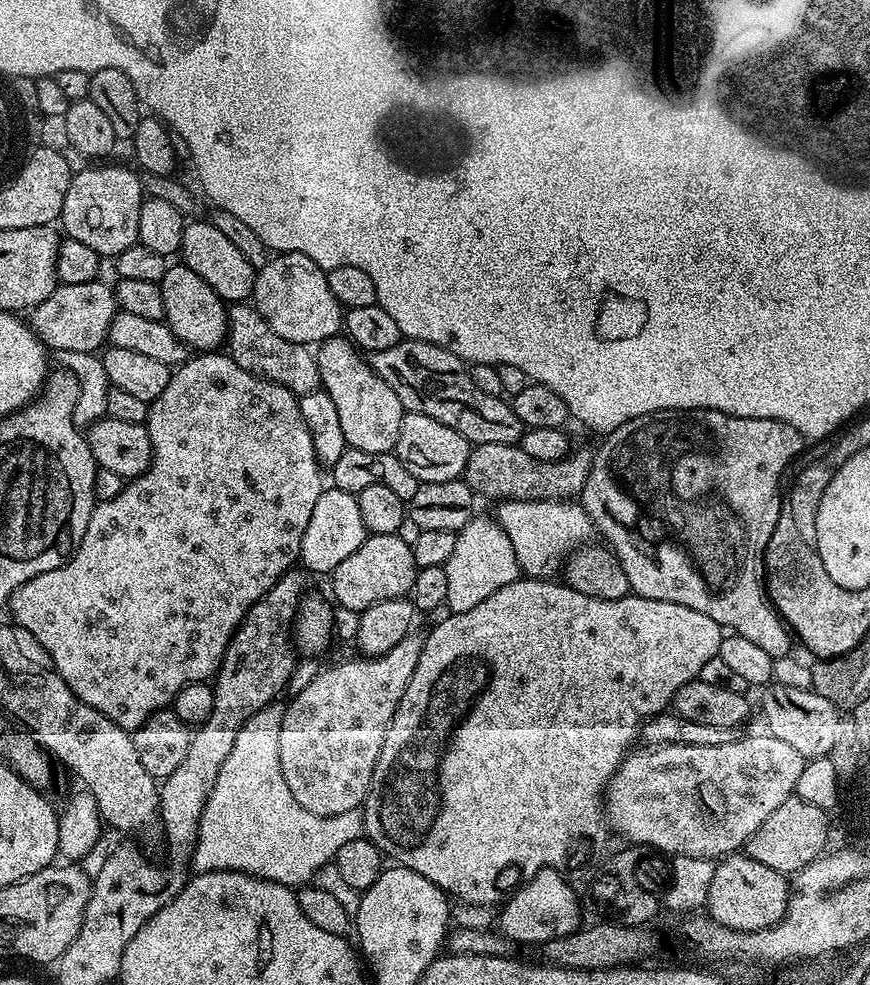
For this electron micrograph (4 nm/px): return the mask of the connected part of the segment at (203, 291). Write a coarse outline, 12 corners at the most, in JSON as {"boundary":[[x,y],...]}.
{"boundary":[[183,262],[159,280],[164,320],[192,350],[228,335],[220,295]]}

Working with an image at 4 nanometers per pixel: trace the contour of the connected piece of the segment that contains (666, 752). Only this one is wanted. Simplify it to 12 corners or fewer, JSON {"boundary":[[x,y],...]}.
{"boundary":[[782,738],[625,756],[607,827],[716,862],[794,795]]}

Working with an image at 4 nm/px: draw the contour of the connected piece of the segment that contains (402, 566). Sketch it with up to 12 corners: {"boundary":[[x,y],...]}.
{"boundary":[[369,535],[330,574],[335,603],[365,612],[407,597],[412,548]]}

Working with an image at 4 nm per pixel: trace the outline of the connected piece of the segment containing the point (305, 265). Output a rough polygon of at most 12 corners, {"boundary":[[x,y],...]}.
{"boundary":[[297,252],[257,269],[274,334],[319,345],[343,327],[325,269]]}

